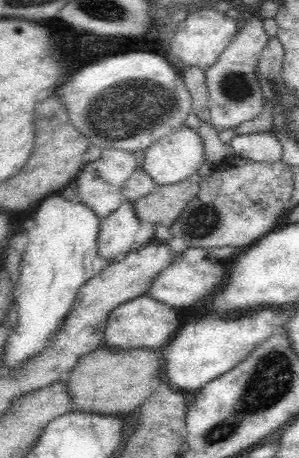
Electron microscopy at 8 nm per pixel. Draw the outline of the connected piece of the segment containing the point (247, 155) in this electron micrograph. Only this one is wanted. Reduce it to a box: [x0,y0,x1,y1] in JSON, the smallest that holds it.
[229,133,283,163]

